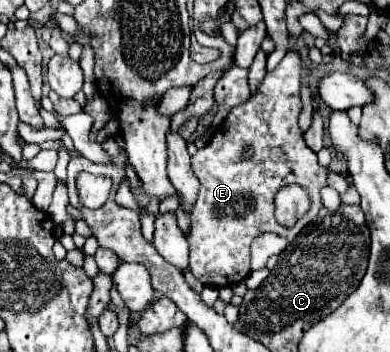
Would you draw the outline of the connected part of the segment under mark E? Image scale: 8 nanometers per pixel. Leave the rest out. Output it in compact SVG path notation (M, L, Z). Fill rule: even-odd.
M291 48L285 54L285 58L281 60L281 64L271 74L265 76L259 90L245 104L235 106L229 112L229 116L225 118L225 122L215 130L213 138L191 156L191 168L201 182L201 188L199 188L195 208L191 212L191 234L187 238L189 246L191 246L189 266L191 266L191 272L195 274L195 278L199 282L203 282L205 286L223 288L223 286L239 284L241 280L245 280L251 274L249 246L257 234L275 232L281 238L293 242L293 238L301 232L301 228L305 228L305 224L313 222L317 218L317 212L323 208L321 190L325 186L329 186L329 170L319 166L317 154L307 148L307 144L303 140L303 132L297 124L297 118L301 114L299 88L301 88L301 56L299 56L297 48ZM245 150L251 150L251 158L243 158ZM293 182L301 184L309 190L309 194L313 198L313 208L293 228L285 228L275 222L273 196L279 186L293 184Z

